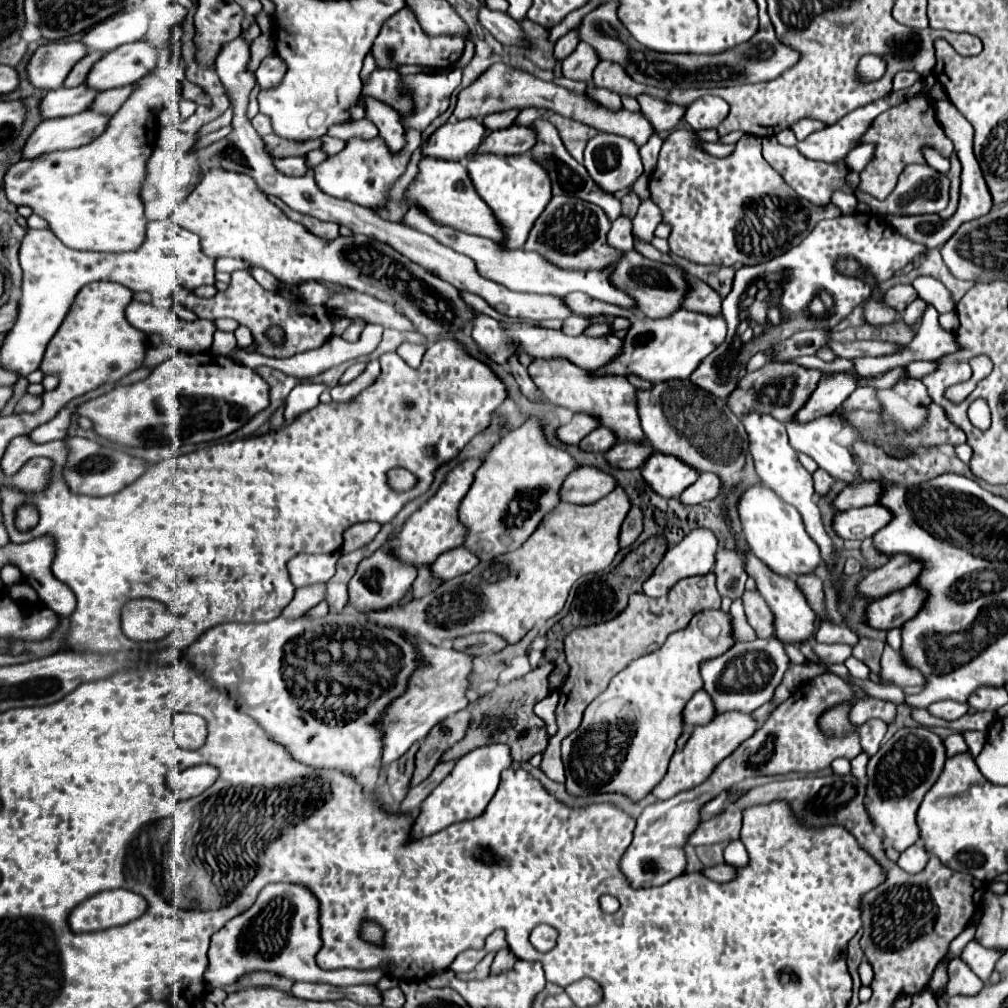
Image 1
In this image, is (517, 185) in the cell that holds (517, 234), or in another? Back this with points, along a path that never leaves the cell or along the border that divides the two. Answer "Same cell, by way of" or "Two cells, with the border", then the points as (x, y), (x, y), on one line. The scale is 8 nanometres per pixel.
Same cell, by way of (519, 224)

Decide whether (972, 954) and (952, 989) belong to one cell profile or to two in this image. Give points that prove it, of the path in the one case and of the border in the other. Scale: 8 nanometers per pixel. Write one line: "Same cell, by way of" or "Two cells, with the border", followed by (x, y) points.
Two cells, with the border (960, 956), (962, 962), (966, 965), (966, 968), (969, 968), (974, 973), (974, 976), (978, 978), (978, 980), (981, 980), (986, 984)

